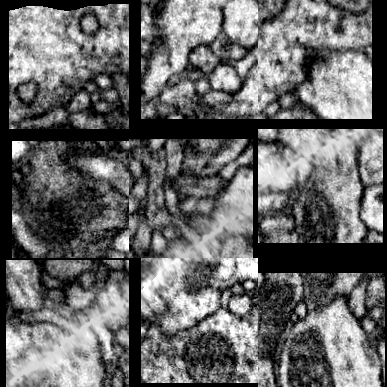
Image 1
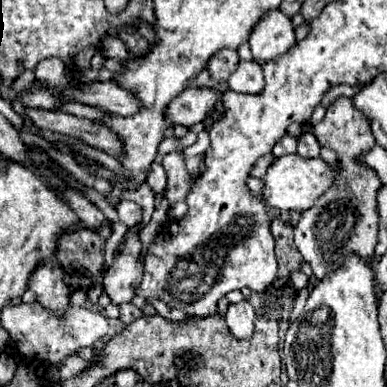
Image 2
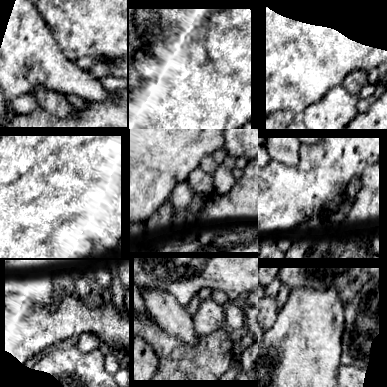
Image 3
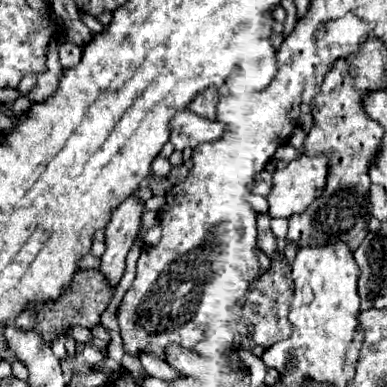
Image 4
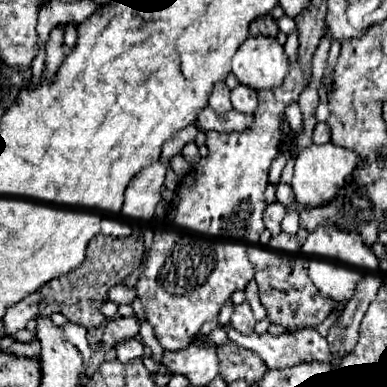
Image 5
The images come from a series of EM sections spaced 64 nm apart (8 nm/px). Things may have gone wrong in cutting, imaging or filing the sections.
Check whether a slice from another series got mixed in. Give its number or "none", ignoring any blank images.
none

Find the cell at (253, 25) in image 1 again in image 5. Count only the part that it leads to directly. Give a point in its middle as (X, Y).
(261, 62)

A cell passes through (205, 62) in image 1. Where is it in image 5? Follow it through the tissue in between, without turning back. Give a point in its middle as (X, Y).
(221, 100)

